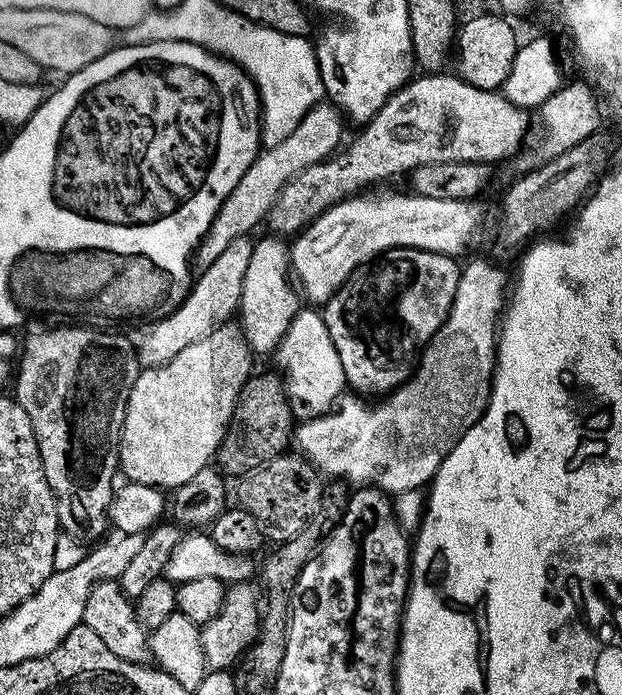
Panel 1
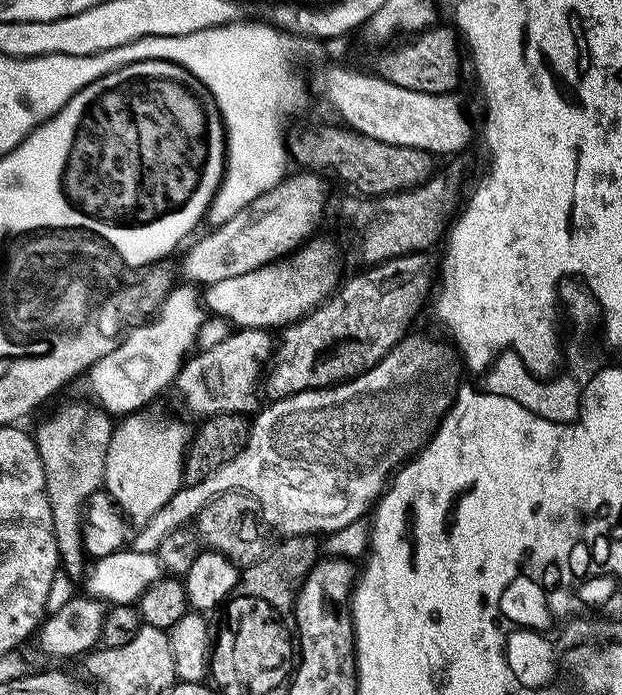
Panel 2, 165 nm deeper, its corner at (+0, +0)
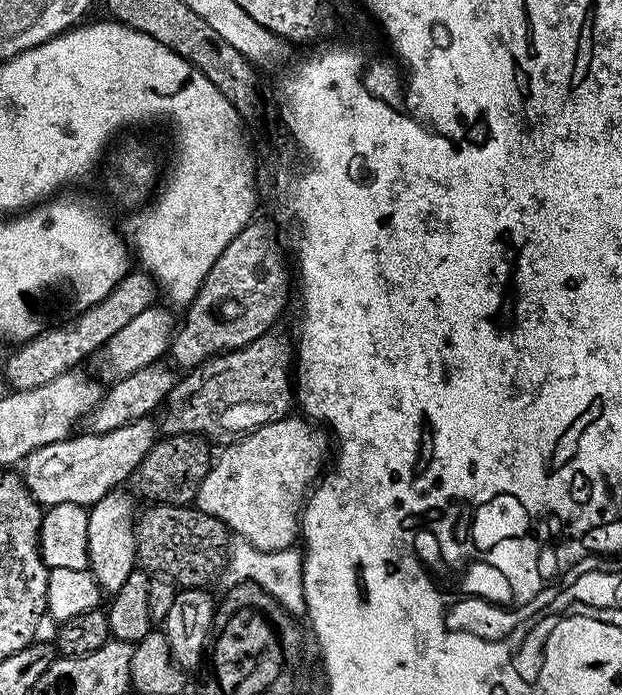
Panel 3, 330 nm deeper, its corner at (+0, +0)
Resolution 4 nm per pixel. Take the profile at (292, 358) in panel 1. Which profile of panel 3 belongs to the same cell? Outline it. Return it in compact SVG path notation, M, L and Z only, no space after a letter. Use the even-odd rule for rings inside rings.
M152 418L130 421L120 429L110 430L108 433L73 434L66 440L50 442L50 446L42 446L25 456L18 468L18 475L28 488L28 493L41 506L51 506L62 502L74 502L91 506L97 504L108 492L115 492L120 484L131 477L139 464L146 458L146 454L155 446L158 439L158 424Z

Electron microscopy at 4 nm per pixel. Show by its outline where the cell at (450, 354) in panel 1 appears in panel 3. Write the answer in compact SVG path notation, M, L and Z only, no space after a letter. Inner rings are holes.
M297 416L275 420L233 439L229 443L233 444L215 457L198 486L196 509L218 518L233 533L241 532L260 552L283 552L297 543L302 505L325 467L328 444L330 452L329 437L324 437L315 423Z

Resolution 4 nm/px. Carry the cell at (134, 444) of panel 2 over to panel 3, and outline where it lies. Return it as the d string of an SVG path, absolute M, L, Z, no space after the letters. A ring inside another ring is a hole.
M124 490L108 492L97 504L88 508L88 568L92 573L93 579L108 594L115 594L122 586L122 582L126 582L126 578L130 578L130 574L137 571L138 568L134 512L132 516L133 497L129 496L124 493Z

